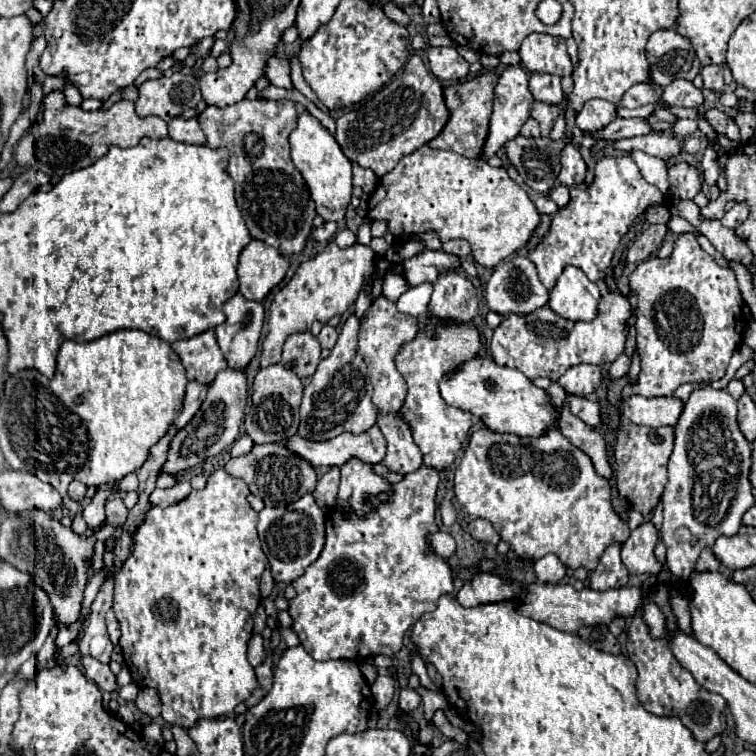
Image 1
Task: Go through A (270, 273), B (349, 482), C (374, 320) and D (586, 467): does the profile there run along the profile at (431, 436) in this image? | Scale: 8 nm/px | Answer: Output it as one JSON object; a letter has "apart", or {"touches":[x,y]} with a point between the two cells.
{"A":"apart","B":"apart","C":{"touches":[400,372]},"D":{"touches":[461,451]}}

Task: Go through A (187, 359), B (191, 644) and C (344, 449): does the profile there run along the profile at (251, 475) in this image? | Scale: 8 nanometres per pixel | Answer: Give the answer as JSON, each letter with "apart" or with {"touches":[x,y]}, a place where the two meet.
{"A":"apart","B":{"touches":[239,478]},"C":{"touches":[299,456]}}

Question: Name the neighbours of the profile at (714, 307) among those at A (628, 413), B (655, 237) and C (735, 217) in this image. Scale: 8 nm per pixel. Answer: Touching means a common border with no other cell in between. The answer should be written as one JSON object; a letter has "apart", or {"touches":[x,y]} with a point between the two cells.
{"A":{"touches":[646,396]},"B":{"touches":[646,258]},"C":"apart"}

